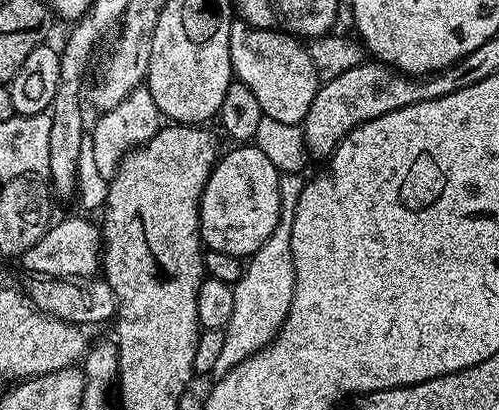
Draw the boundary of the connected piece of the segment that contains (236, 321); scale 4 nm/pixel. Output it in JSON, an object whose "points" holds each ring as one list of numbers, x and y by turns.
{"points":[[282,174,281,180,279,181,279,197,281,198,281,212,279,213,279,221,275,225,275,229,271,233,271,237,267,237,267,241,263,241,263,245,251,256,248,256,247,262,244,264,241,276,237,283,232,284,233,296,235,297,235,309,231,313,231,321,224,329,225,333,225,344,223,345,223,350,221,356,215,361,215,369,212,374,214,376,220,377,235,369,235,365,239,365,243,361,247,361,256,353,261,351,268,345,272,343,273,339,279,334,281,326,285,324,285,318,289,315,289,306,293,300,293,290,295,289,295,261,293,260,293,254,291,253,291,225,295,225,295,205,299,205,299,193,303,193,307,179,304,174]]}

